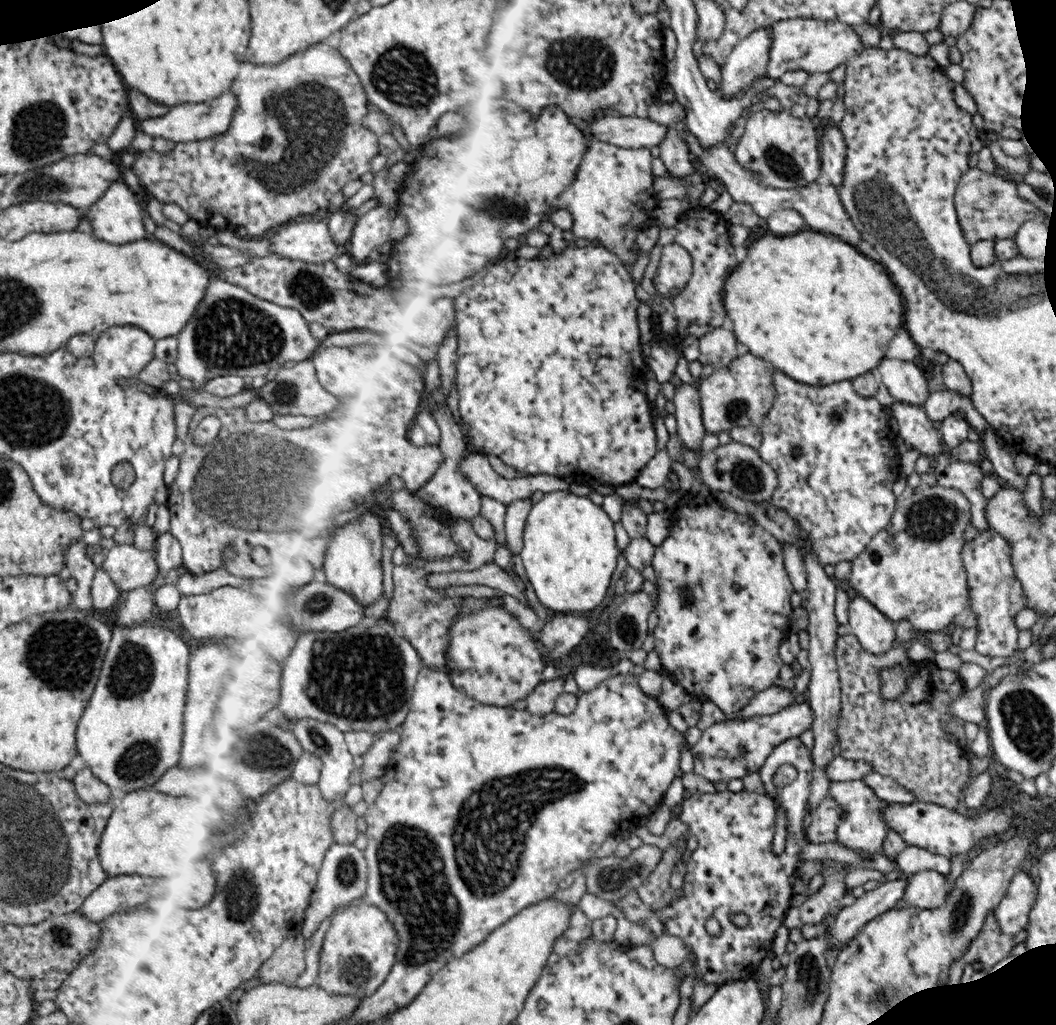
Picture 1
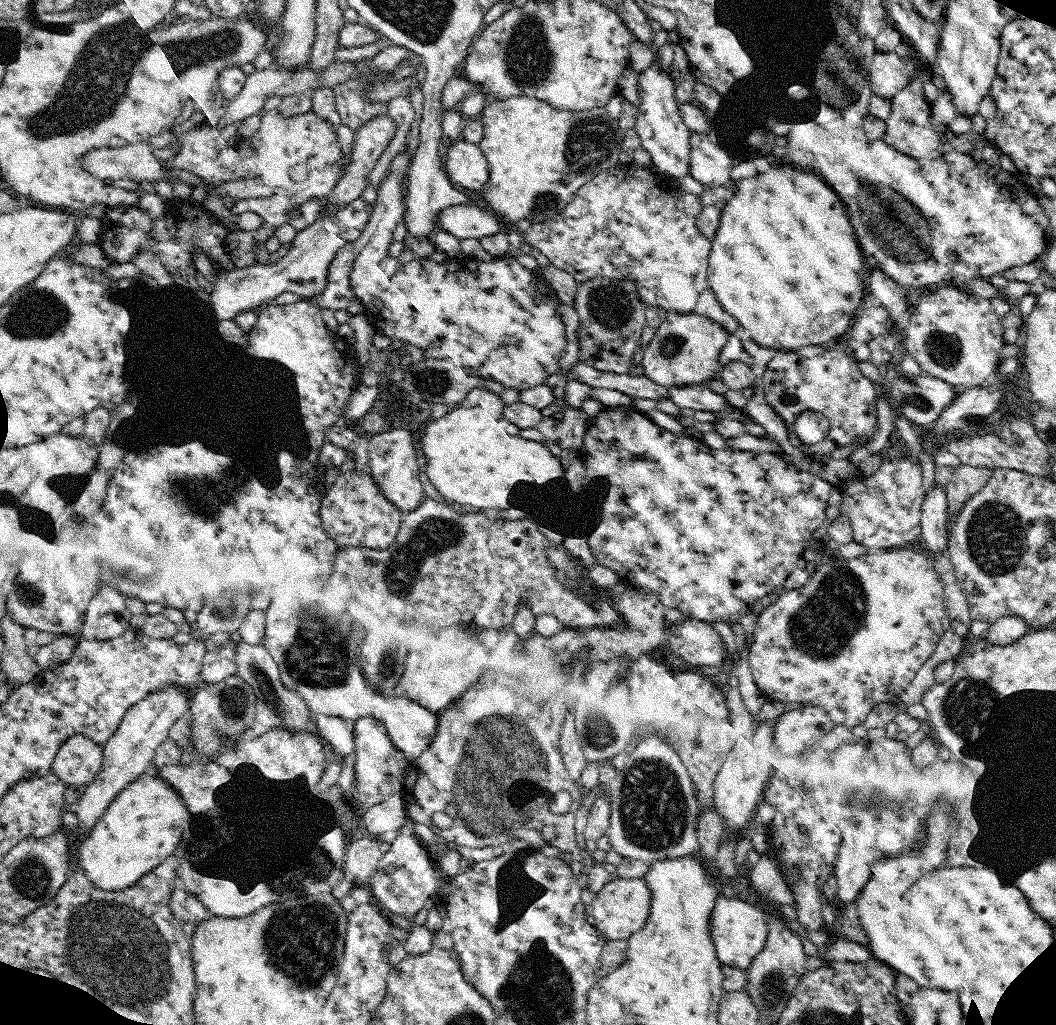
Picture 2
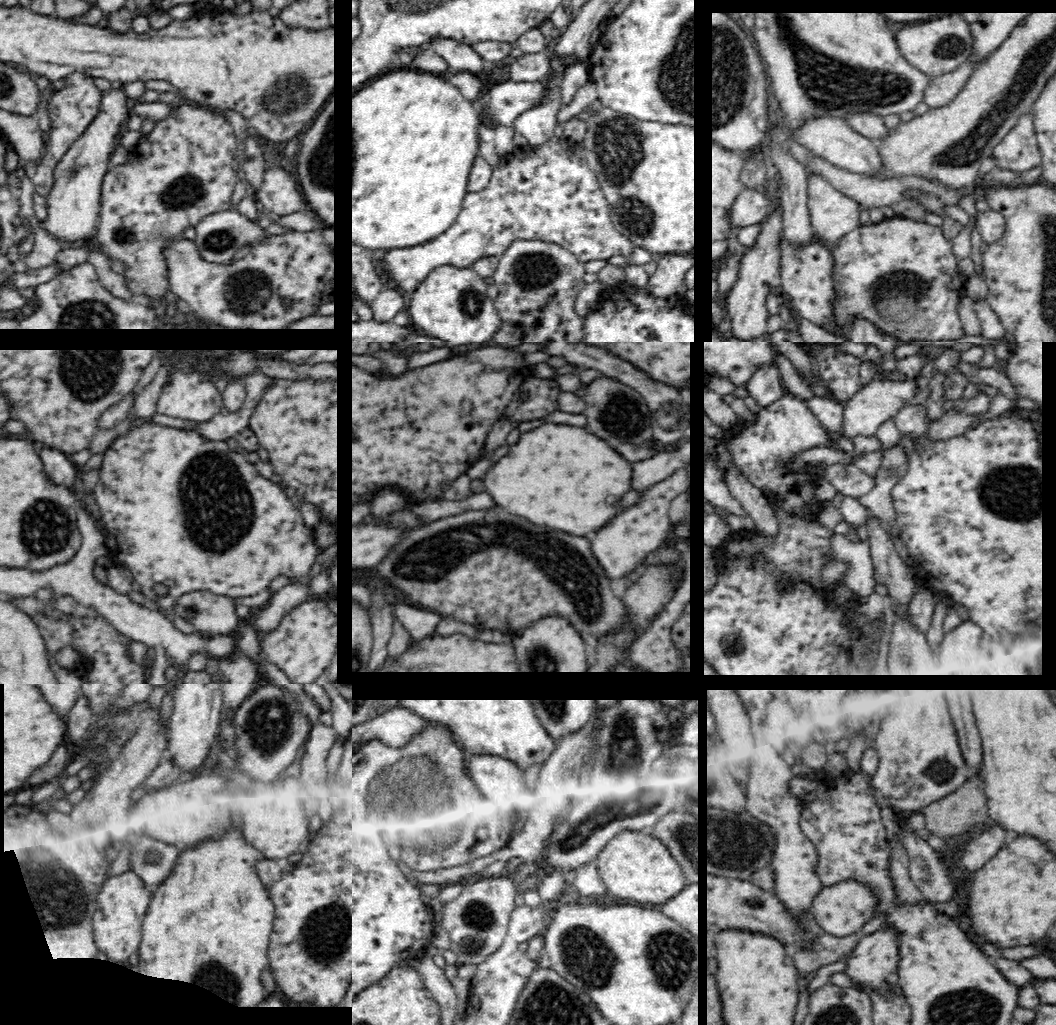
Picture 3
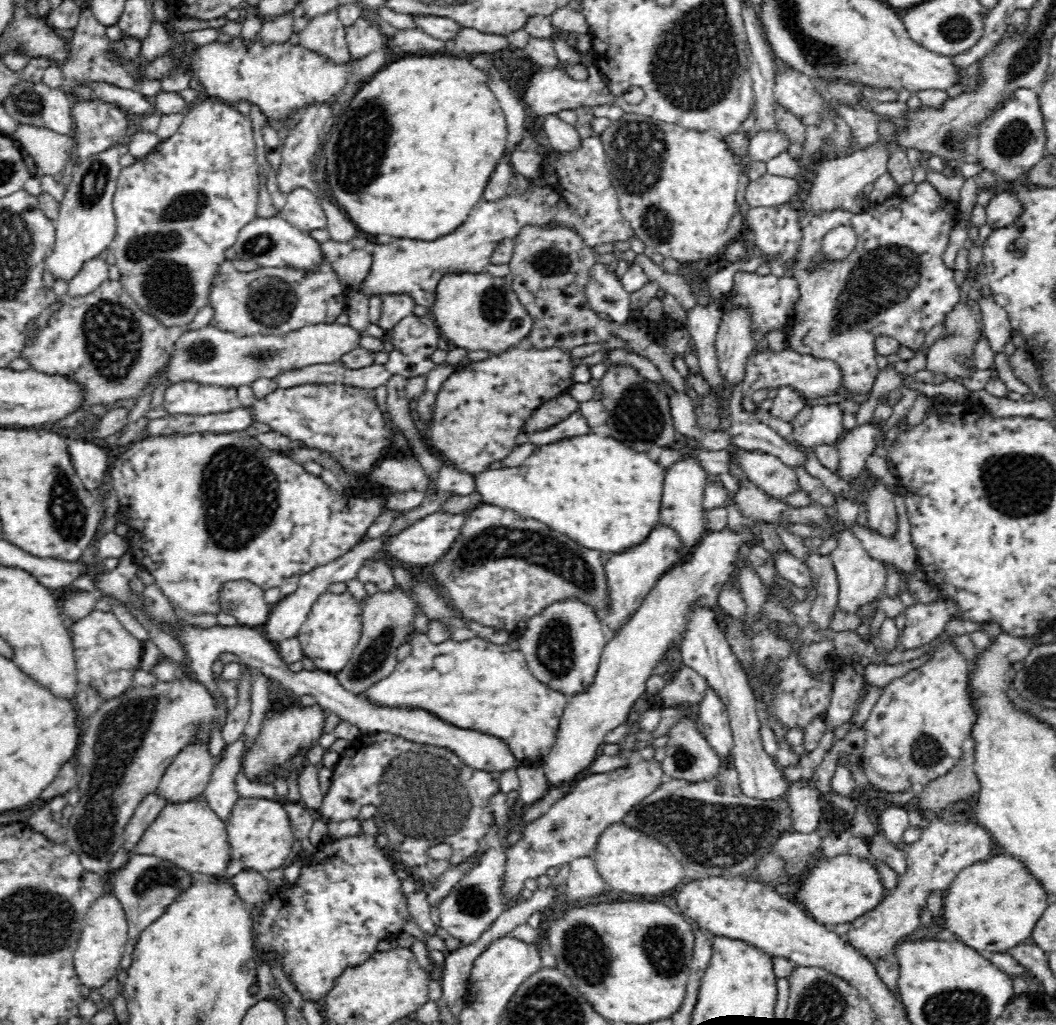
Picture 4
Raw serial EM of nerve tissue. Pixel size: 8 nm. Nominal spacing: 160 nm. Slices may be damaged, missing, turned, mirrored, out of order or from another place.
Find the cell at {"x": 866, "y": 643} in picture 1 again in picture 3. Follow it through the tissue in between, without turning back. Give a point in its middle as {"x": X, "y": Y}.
{"x": 751, "y": 208}

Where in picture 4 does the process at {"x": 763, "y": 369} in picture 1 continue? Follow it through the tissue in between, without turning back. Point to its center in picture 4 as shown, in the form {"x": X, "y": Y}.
{"x": 477, "y": 311}

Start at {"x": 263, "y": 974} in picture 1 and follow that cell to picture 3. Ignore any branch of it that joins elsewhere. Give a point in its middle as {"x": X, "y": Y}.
{"x": 951, "y": 816}

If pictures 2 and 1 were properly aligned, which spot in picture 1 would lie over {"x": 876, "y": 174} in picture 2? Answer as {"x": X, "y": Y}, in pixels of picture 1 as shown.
{"x": 931, "y": 235}

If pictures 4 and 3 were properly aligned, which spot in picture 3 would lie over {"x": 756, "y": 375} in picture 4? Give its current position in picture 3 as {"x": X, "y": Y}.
{"x": 734, "y": 367}

